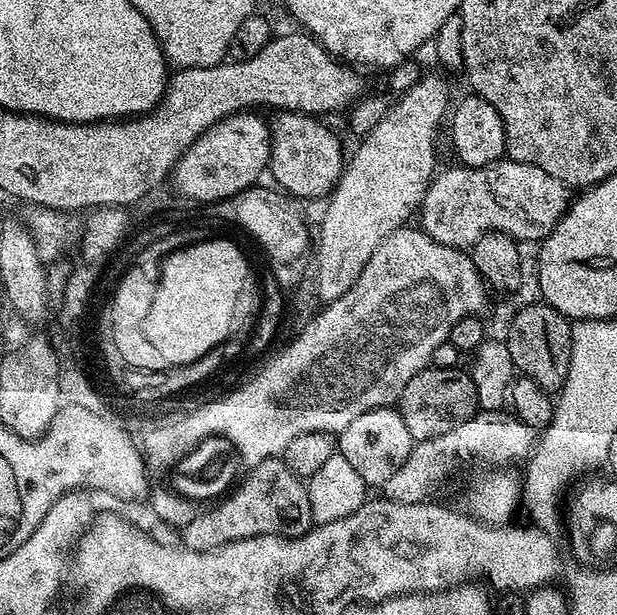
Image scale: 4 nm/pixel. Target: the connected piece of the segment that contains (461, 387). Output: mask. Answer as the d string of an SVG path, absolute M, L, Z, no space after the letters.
M429 366L417 374L397 397L399 413L416 442L437 438L467 421L478 411L475 384L468 371L461 368Z

